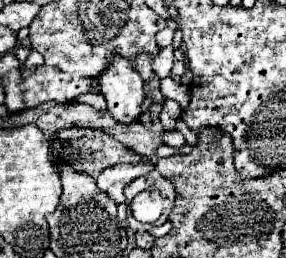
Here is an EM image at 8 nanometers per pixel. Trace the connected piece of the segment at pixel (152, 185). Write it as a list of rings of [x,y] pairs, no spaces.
[[[151,171],[149,175],[143,175],[143,177],[135,179],[129,187],[125,187],[125,203],[128,207],[130,207],[133,197],[135,197],[137,193],[141,193],[141,191],[161,191],[161,193],[173,193],[171,189],[173,189],[173,187],[171,187],[171,183],[169,183],[165,177],[161,177],[157,171]]]

